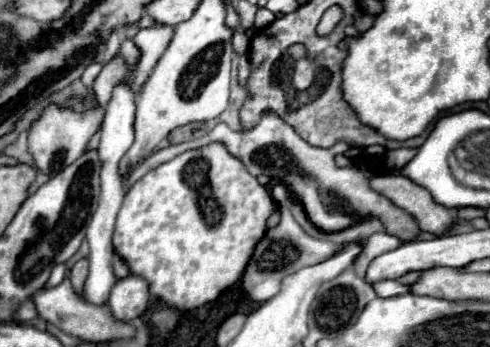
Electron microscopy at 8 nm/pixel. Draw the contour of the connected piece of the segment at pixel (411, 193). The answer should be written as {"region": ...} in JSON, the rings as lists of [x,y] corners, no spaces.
{"region":[[[368,170],[364,174],[370,178],[372,188],[386,194],[398,208],[412,214],[424,232],[432,232],[434,236],[448,236],[454,228],[454,214],[450,208],[440,206],[432,200],[428,190],[414,184],[406,176],[372,176]]]}

